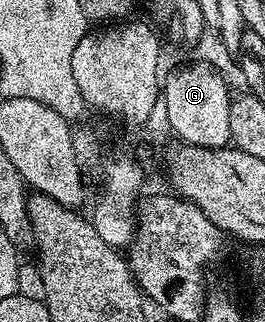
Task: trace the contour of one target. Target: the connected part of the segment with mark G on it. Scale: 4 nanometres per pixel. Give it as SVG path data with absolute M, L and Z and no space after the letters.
M195 62L173 71L163 80L163 100L167 104L168 122L172 135L177 135L182 145L194 144L196 147L223 148L230 143L231 134L229 92L224 78L209 64Z

